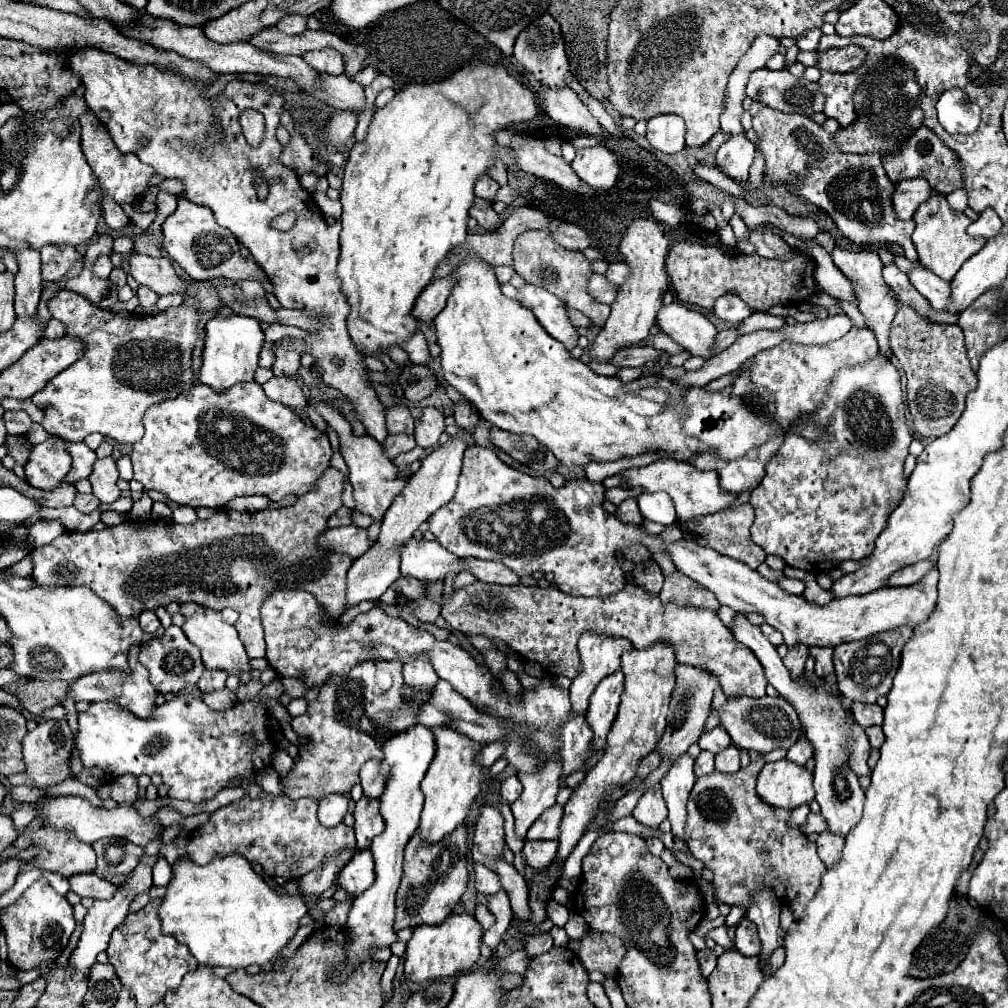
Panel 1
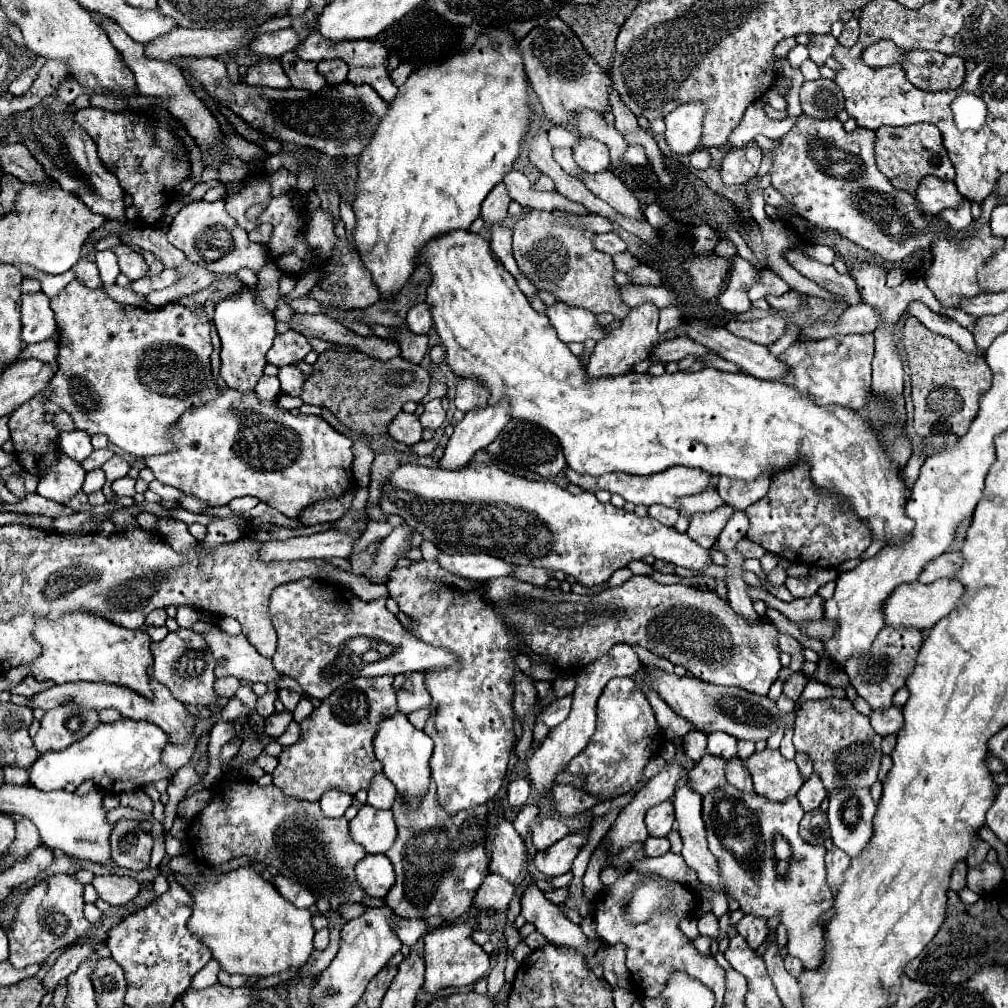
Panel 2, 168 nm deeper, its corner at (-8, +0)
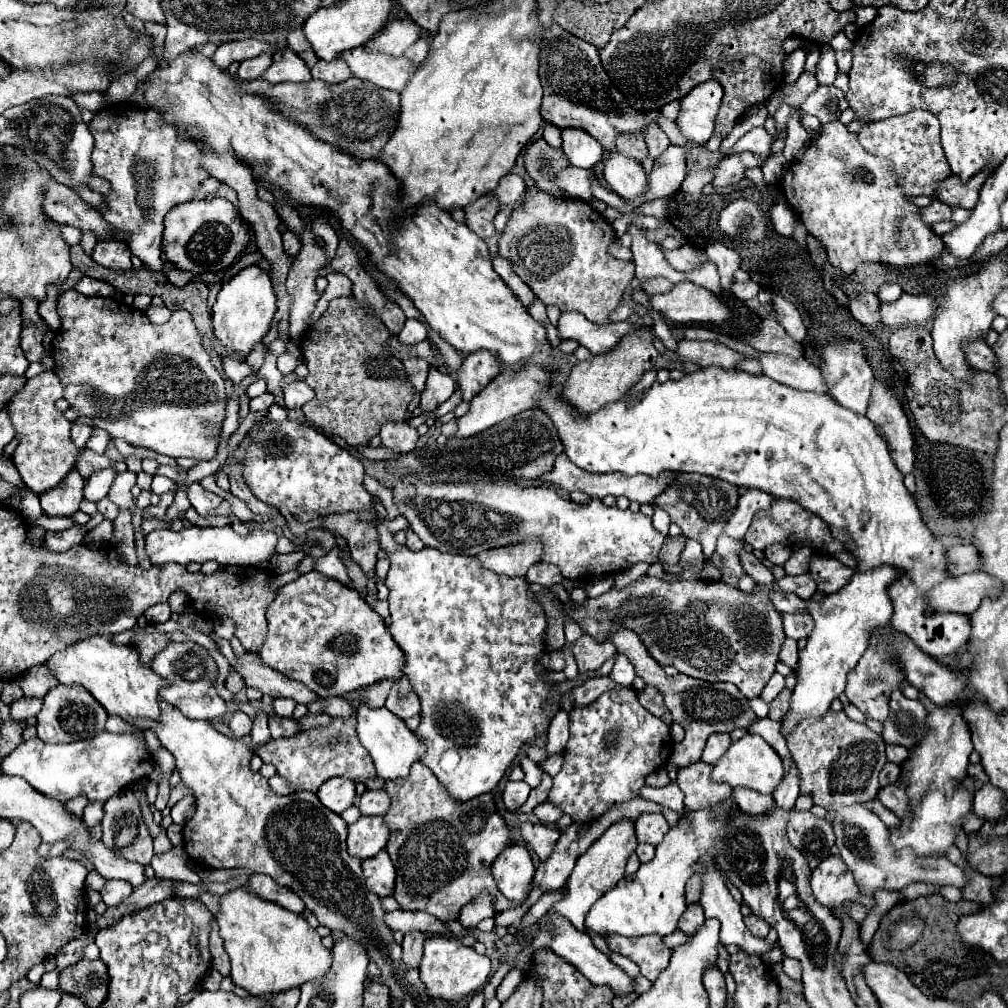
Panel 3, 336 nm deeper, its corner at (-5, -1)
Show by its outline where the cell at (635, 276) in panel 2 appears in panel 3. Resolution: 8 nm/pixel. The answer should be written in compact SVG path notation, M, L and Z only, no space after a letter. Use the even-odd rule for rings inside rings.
M652 277L652 279L642 281L640 287L642 287L648 295L654 295L654 293L666 293L666 291L670 291L674 285L672 285L668 279L664 279L664 277Z

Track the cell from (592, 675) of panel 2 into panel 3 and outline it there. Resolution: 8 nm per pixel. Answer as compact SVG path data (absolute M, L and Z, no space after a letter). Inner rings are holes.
M618 653L618 655L616 655L616 661L614 661L614 669L612 669L612 673L610 673L610 679L612 679L614 683L618 683L618 685L630 687L632 681L634 681L634 677L636 677L634 667L630 665L630 661L628 661L622 653Z

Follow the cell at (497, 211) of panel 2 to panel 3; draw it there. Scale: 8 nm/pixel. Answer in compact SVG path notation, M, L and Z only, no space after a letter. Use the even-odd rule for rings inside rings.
M484 195L484 197L480 197L478 201L474 201L472 205L468 205L464 209L466 225L482 239L488 239L488 237L492 237L496 233L494 217L496 217L496 213L500 209L498 207L500 201L498 199L494 201L494 199L496 199L494 195Z

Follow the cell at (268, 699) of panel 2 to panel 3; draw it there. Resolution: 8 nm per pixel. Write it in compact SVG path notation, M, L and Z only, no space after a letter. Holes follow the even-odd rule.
M256 713L254 717L254 727L250 733L254 745L262 745L266 743L266 739L270 739L270 731L268 731L268 715L266 713Z

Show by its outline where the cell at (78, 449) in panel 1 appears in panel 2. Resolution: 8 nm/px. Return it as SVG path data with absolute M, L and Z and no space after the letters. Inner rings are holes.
M81 430L61 432L61 436L59 436L59 448L61 448L61 452L65 452L67 456L71 456L77 462L83 462L93 452L91 436L87 432L81 432Z

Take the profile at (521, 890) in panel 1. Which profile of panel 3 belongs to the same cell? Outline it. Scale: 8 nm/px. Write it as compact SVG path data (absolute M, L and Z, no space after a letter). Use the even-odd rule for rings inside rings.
M544 915L538 923L538 933L532 941L534 949L540 947L548 947L552 949L558 957L562 957L564 961L570 961L570 965L576 965L580 969L580 973L590 979L594 985L608 985L614 993L630 993L634 987L634 979L628 977L620 967L616 967L602 951L598 951L590 939L588 933L578 931L574 925L570 925L570 921L566 921L564 917L556 915Z

